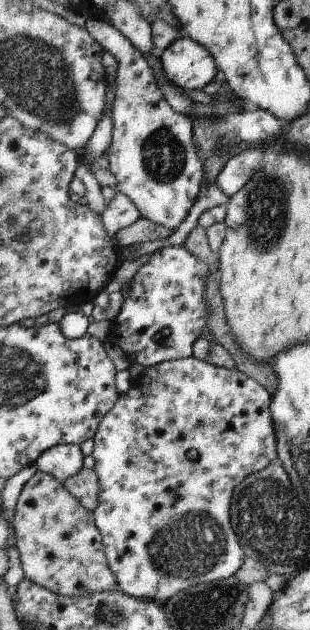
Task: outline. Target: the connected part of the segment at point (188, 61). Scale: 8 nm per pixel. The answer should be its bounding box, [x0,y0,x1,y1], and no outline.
[159,35,218,90]

